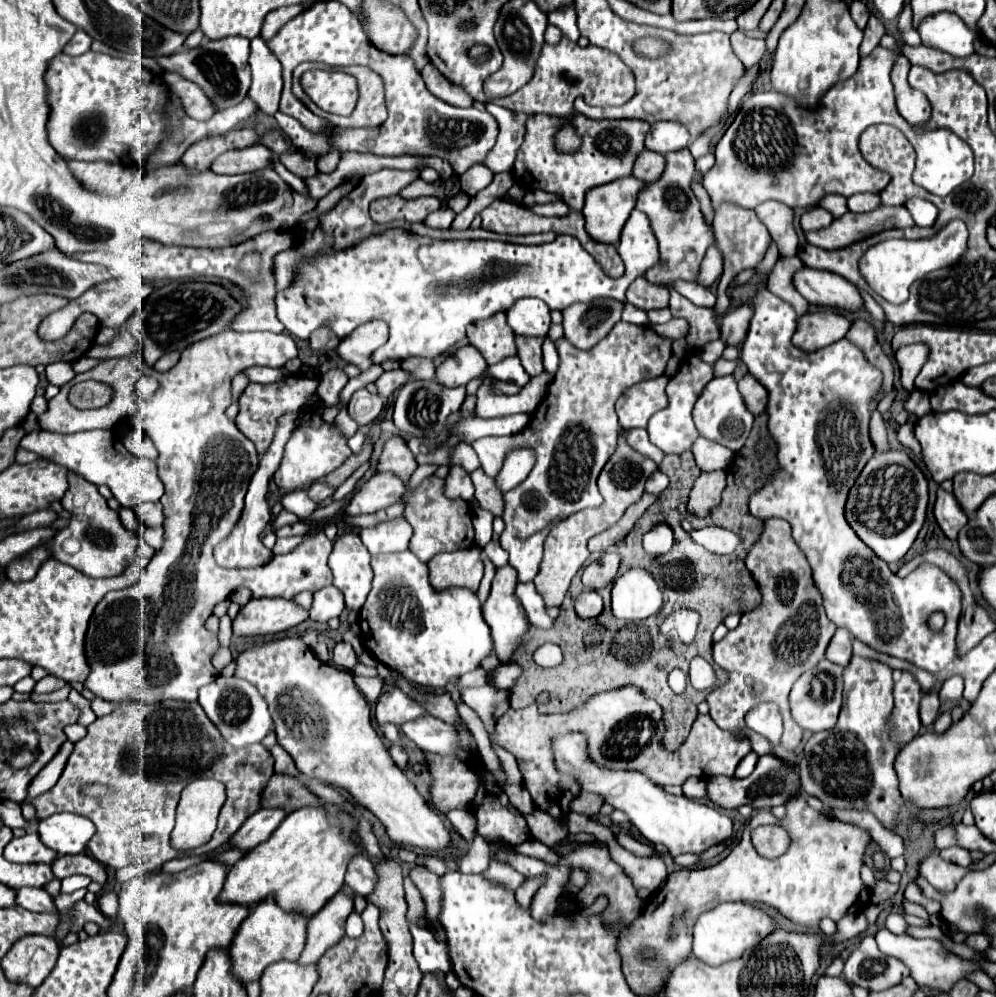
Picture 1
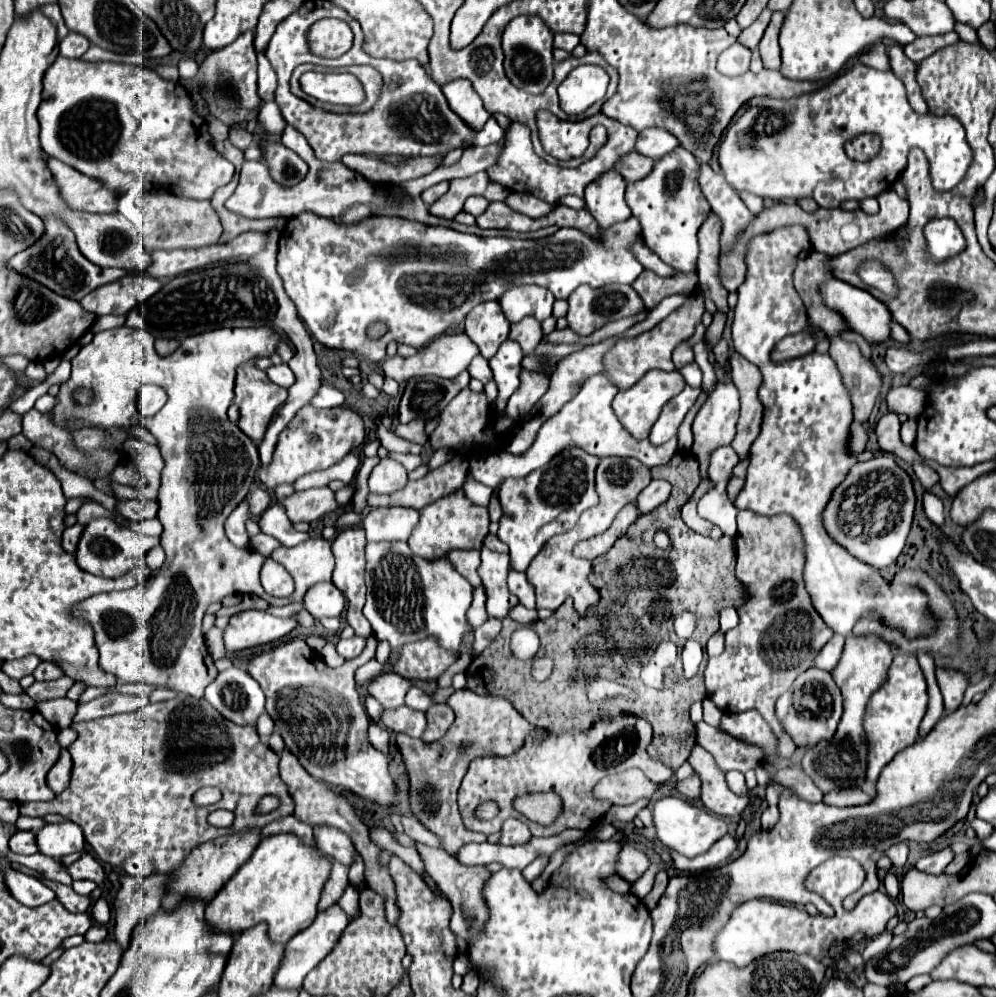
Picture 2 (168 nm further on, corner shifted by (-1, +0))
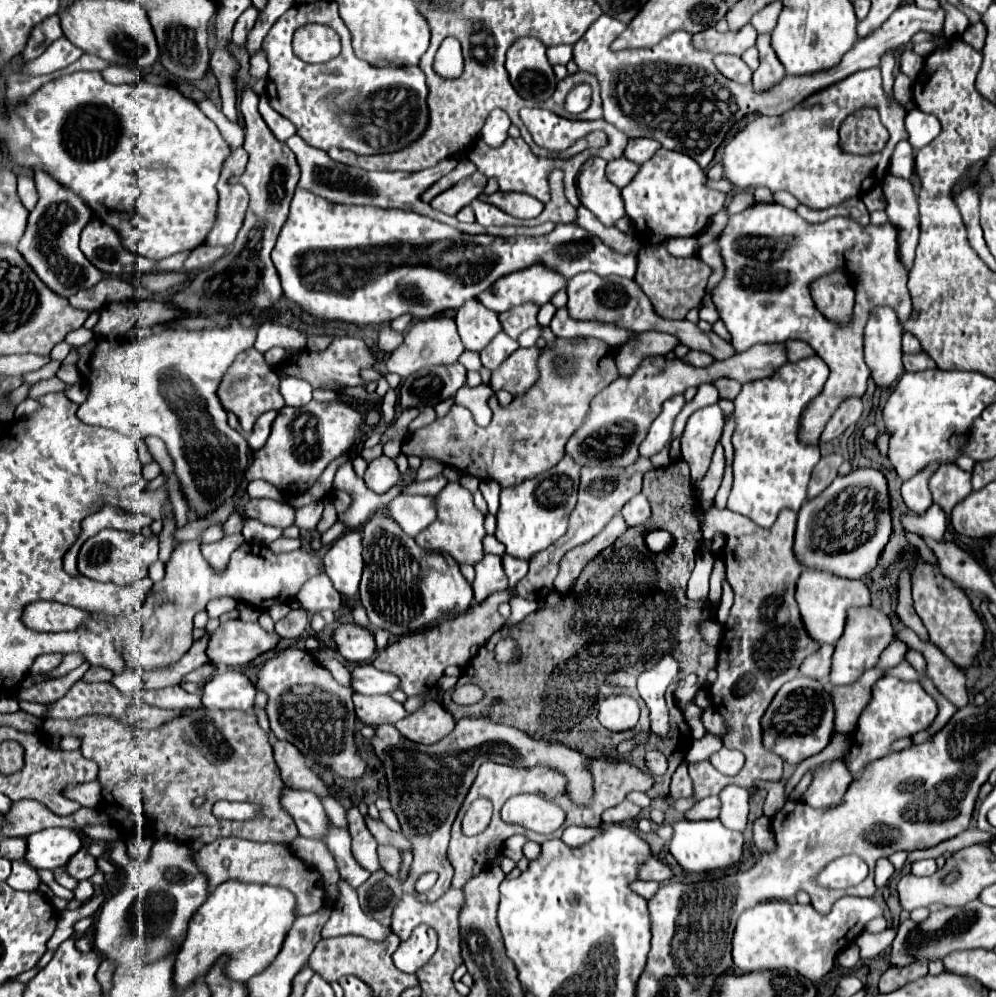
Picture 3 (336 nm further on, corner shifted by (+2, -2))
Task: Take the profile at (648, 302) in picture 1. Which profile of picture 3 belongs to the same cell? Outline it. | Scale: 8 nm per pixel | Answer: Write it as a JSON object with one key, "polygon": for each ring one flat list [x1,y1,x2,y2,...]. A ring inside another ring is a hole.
{"polygon":[[662,244,658,248,644,246,638,252,638,272,634,280,642,288,642,292,650,298,654,310,662,318,676,318,682,320,686,314,696,308,706,294,710,268,700,260,700,256,688,256,688,258,674,258]]}

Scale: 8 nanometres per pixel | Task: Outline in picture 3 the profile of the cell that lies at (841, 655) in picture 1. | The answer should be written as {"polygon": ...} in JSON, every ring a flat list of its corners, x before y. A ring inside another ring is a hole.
{"polygon":[[820,646,818,652,814,652,810,658,806,658,806,662,802,662,800,666,800,674,814,678,814,680,826,680,830,674,830,658,832,658,834,646]]}

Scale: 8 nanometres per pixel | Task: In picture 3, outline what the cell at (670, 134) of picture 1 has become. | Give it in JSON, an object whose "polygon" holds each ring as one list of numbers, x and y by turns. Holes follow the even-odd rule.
{"polygon":[[632,138,624,150,624,156,636,164,644,164,648,158,654,156,658,148,660,144,652,138]]}

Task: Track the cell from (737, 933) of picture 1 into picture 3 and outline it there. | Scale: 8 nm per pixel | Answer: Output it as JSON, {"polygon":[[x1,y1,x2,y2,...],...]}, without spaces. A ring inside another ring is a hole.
{"polygon":[[840,898,830,914,818,914,812,904,792,904,786,900,770,900,746,910,734,930,732,956,734,966,744,972,792,968,800,976,820,980,834,968,834,958,844,946,850,946,864,930,866,922,882,916,882,908,874,898],[846,940,846,944,844,944]]}

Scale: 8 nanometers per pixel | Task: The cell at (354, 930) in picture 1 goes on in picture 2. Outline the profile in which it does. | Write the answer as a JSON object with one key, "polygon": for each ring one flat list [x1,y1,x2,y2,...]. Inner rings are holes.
{"polygon":[[349,886,347,890,345,890,345,894,341,896,341,900,337,902,351,918,355,918,355,916,359,916,359,892,353,888,353,886]]}

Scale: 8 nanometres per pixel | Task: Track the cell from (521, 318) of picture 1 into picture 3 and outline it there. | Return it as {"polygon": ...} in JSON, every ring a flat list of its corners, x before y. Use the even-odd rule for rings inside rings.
{"polygon":[[528,266,528,270,506,274,506,278,494,282,490,290,484,290,478,296,478,302,494,312,504,312,528,300,542,306,560,288,566,288,566,278,562,278,558,270,554,272,548,266]]}

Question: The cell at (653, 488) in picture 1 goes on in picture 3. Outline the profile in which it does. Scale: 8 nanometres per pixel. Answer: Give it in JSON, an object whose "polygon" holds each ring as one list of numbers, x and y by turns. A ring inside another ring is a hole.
{"polygon":[[638,494,636,498,632,498,622,508,622,516,626,520,626,526,638,526,638,524,646,522,650,518,650,504,646,502,646,496]]}

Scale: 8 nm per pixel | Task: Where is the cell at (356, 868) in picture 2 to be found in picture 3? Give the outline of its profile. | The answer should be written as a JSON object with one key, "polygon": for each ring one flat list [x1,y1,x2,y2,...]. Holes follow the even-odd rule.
{"polygon":[[326,796,321,798,321,802,324,806,326,814,330,818,330,821,341,828,348,828,346,810,341,806,334,796]]}

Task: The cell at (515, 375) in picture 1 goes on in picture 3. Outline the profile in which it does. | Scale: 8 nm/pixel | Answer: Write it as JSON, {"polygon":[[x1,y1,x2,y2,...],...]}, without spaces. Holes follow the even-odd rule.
{"polygon":[[500,332,496,334,496,338,490,340,490,344,484,350,480,350,480,360,486,368,496,370,516,348,518,348,518,342,512,340,508,334]]}

